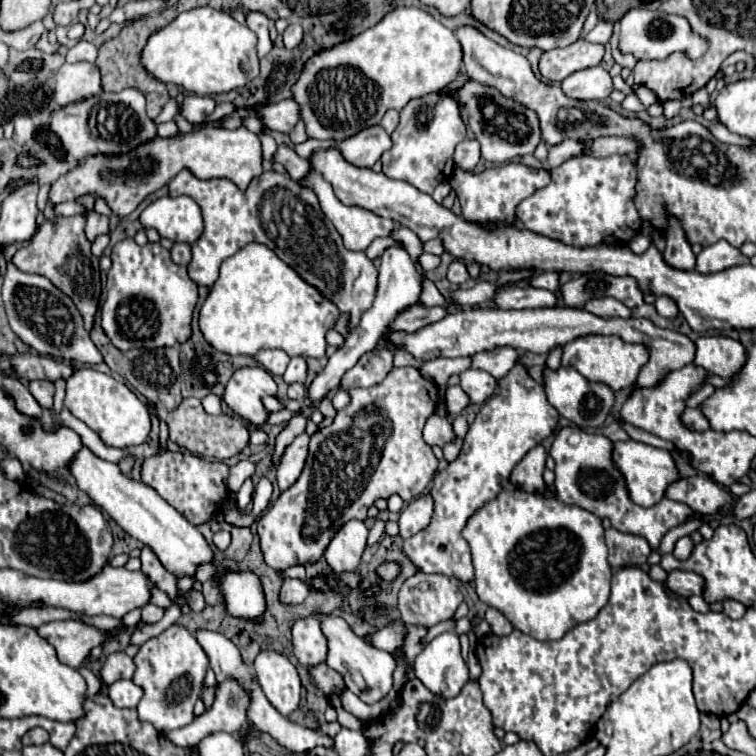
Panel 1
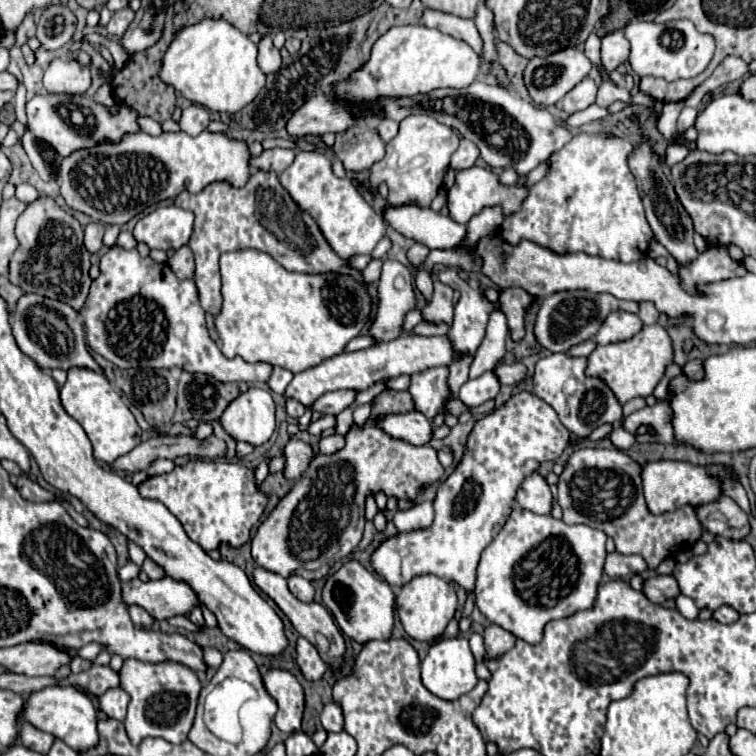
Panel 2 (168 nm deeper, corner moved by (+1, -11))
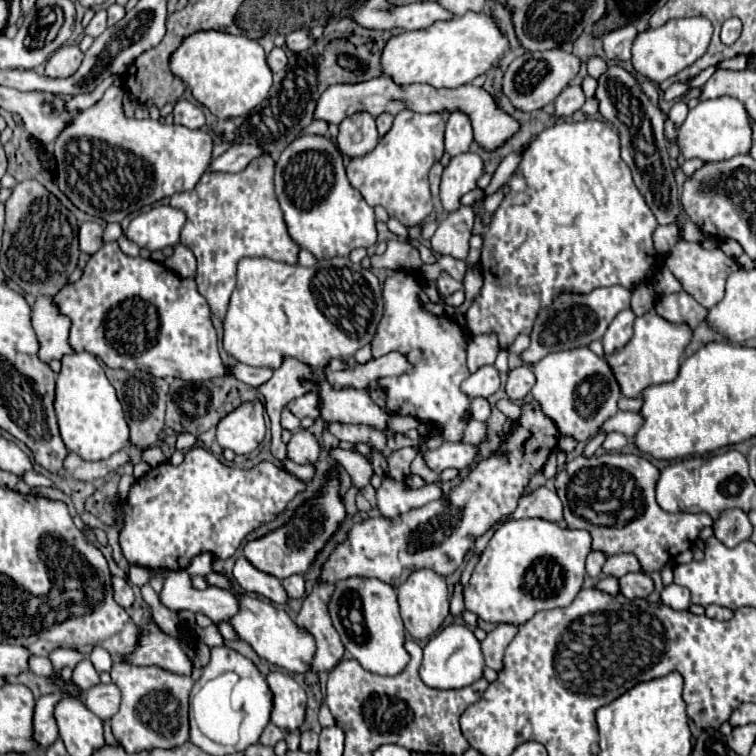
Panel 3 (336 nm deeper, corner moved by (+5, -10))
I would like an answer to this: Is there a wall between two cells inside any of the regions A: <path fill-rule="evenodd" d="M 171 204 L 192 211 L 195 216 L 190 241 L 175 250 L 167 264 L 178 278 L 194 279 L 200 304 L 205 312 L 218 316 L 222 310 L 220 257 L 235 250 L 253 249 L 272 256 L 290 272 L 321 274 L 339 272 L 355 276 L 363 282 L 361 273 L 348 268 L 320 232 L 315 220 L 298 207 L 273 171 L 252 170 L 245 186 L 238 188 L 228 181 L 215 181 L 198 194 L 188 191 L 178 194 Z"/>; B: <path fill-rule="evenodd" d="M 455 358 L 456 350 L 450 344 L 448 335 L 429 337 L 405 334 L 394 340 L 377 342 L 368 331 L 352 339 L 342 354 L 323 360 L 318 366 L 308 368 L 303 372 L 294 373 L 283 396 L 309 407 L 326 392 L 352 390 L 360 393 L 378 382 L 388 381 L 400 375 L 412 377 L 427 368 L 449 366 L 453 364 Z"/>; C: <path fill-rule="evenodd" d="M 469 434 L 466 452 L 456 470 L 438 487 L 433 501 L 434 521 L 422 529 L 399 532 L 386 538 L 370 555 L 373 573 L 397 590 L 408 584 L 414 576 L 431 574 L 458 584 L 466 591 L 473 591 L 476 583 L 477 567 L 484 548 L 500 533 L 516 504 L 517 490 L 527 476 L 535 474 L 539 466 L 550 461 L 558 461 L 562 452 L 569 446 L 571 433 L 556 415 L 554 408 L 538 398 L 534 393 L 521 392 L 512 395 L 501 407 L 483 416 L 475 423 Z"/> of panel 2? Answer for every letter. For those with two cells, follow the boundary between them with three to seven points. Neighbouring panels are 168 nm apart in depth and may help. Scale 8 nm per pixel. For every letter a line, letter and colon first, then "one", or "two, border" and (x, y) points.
A: two, border (187, 245), (194, 259), (193, 278)
B: two, border (377, 342), (362, 349), (345, 351)
C: one

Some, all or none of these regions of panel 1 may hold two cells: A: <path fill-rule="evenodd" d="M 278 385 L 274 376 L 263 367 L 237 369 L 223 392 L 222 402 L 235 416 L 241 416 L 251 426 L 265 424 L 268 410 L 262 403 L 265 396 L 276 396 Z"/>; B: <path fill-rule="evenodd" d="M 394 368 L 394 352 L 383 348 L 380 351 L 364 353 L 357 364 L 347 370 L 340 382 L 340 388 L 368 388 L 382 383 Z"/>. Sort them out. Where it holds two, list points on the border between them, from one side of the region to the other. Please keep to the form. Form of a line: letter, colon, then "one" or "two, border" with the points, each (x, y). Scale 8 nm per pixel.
A: one
B: one

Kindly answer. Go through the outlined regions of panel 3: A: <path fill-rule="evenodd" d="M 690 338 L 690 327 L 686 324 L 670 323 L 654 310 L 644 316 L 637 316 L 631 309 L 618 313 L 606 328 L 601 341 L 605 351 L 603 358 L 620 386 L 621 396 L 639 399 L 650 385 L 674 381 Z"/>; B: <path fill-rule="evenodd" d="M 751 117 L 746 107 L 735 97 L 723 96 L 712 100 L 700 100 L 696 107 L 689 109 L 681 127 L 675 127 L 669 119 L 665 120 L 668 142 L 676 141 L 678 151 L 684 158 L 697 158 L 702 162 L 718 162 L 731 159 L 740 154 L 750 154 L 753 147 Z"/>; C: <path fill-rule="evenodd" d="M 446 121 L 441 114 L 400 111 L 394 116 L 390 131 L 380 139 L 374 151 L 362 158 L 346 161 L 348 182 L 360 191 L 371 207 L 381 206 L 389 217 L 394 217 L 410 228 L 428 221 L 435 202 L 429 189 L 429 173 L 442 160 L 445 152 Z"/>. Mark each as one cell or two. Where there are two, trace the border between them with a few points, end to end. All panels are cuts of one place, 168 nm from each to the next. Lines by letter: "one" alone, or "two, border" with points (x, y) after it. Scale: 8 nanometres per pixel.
A: two, border (637, 316), (633, 322), (630, 338), (610, 354), (605, 354)
B: one
C: one

